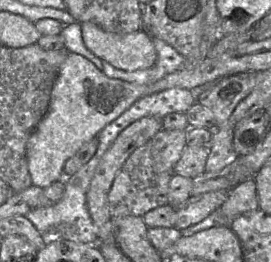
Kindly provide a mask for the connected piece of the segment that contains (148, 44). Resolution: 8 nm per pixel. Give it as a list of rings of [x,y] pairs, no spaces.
[[[93,22],[81,24],[82,39],[85,46],[97,57],[111,64],[117,69],[125,71],[145,70],[154,66],[157,51],[153,40],[145,31],[129,34],[118,34],[104,30]]]

